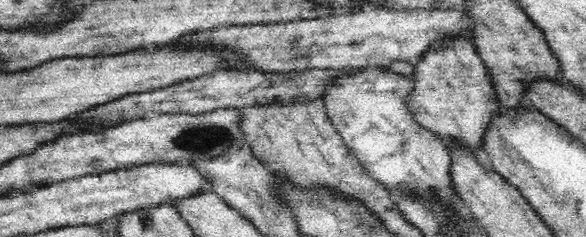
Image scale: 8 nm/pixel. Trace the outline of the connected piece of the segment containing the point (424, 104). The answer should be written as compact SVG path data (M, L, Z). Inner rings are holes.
M450 37L448 41L442 41L440 45L434 45L423 55L418 55L415 60L412 60L412 64L414 64L414 71L409 78L414 84L414 89L412 97L408 99L408 108L414 119L443 140L458 141L464 149L480 157L479 152L484 146L485 131L492 125L492 119L501 113L502 108L498 103L497 92L494 91L486 64L474 50L474 44L467 37Z

